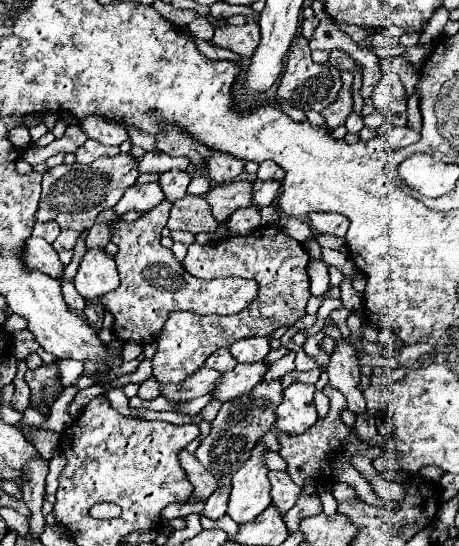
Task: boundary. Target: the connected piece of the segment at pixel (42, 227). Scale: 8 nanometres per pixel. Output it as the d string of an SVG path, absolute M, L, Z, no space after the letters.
M37 222L35 228L33 228L33 234L45 238L49 244L55 242L55 238L59 236L59 232L61 230L59 230L59 226L55 226L55 222Z

